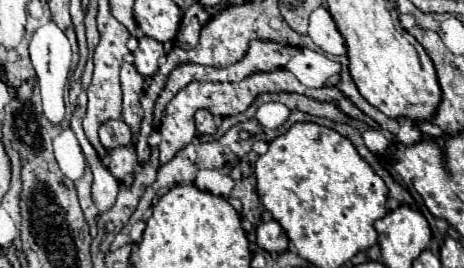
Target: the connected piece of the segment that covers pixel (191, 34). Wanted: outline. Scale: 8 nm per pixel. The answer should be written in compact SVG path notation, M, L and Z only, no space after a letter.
M191 17L183 29L181 29L181 37L179 37L179 45L189 49L189 47L195 47L197 41L199 41L199 31L201 31L201 23L197 21L197 17Z

